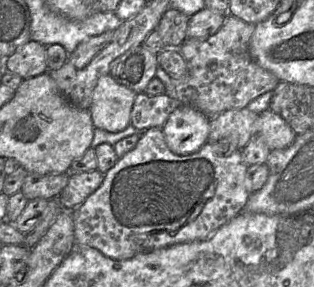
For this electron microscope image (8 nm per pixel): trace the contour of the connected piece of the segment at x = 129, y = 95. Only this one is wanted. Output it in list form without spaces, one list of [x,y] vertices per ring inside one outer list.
[[[108,74],[98,79],[89,107],[94,127],[115,133],[130,124],[137,93]]]

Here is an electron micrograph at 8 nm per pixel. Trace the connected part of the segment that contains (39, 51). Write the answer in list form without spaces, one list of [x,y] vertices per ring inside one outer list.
[[[30,40],[3,59],[3,73],[13,72],[23,79],[38,76],[48,70],[46,46]]]

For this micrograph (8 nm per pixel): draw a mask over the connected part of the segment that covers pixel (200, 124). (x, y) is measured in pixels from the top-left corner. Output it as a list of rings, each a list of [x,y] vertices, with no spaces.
[[[181,104],[170,114],[162,132],[172,152],[189,155],[208,141],[210,118],[193,107]]]

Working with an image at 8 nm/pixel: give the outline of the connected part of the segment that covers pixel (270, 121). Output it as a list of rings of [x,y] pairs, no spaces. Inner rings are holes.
[[[269,109],[259,114],[257,135],[270,150],[289,147],[297,136],[281,116]]]

